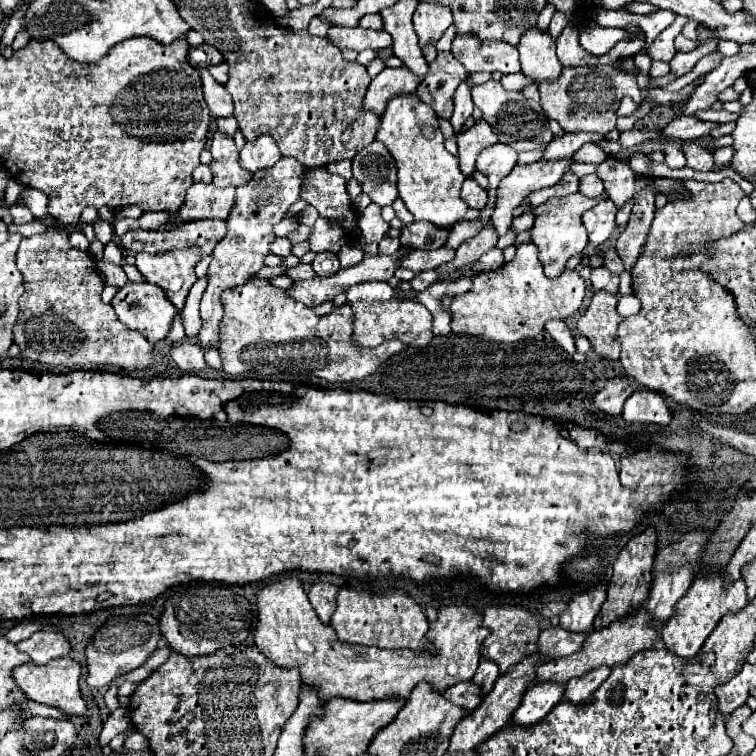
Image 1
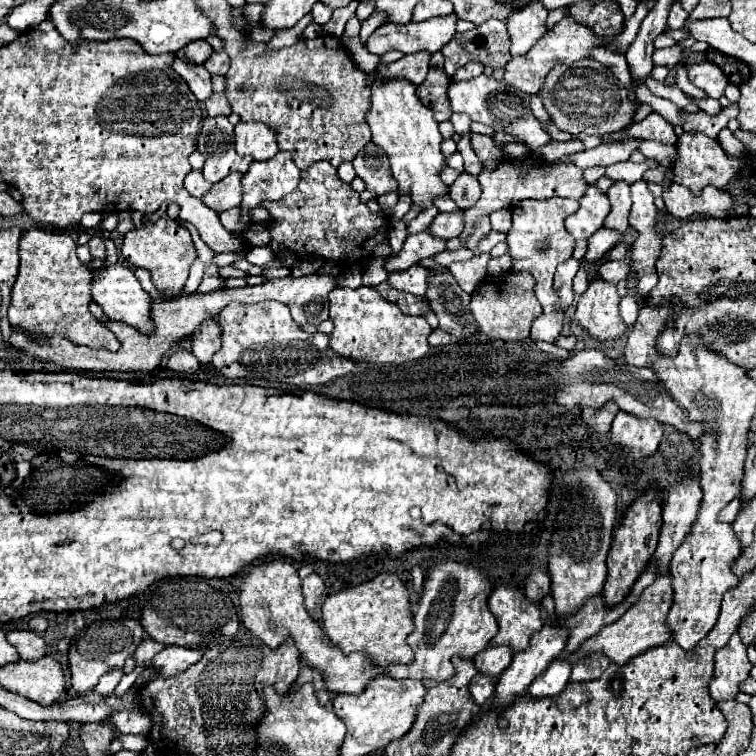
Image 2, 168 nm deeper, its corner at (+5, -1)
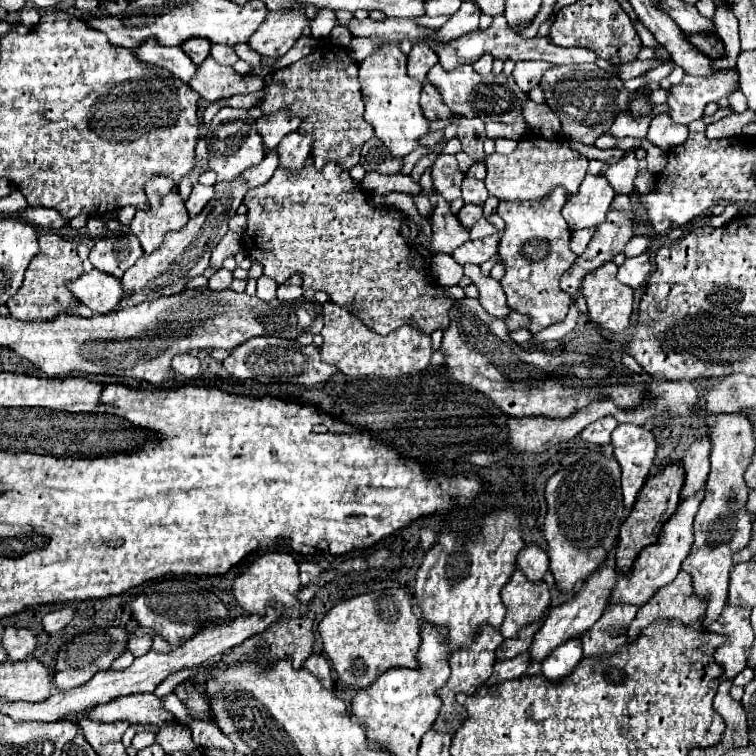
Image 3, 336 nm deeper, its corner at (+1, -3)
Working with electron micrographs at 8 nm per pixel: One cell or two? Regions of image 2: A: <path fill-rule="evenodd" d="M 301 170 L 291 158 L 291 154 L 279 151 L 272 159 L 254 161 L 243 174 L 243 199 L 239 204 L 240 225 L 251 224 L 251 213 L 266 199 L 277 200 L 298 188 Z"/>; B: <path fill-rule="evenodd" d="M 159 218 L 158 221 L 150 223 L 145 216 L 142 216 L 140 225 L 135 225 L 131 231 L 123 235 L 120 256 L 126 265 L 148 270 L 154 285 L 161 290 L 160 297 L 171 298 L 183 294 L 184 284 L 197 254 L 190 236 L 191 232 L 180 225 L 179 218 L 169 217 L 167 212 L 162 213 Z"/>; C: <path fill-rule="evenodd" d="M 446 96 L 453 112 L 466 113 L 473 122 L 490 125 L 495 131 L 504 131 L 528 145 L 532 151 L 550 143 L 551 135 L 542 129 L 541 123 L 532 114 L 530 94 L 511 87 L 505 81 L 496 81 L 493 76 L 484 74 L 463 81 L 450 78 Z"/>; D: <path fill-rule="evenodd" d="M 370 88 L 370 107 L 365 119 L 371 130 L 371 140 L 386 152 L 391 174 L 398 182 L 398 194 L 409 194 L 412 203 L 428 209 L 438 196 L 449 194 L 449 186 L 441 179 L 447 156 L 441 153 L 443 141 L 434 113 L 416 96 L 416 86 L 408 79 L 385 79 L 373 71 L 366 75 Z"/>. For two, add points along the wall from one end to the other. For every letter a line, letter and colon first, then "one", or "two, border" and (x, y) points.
A: one
B: one
C: one
D: one

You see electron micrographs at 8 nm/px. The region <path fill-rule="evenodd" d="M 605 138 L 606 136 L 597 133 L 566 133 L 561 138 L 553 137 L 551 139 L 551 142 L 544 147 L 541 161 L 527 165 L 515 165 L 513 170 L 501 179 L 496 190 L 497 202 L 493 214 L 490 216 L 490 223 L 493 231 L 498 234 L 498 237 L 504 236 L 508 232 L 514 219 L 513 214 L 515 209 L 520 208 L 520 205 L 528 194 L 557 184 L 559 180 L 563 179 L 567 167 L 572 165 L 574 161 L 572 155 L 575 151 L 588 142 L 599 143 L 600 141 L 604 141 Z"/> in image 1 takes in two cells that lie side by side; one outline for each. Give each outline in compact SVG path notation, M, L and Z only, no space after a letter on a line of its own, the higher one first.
M566 133L561 138L553 137L551 142L544 147L541 161L570 158L584 144L599 143L605 138L606 136L597 133Z
M573 157L563 159L552 159L550 161L537 161L527 165L515 165L513 170L507 174L497 187L496 204L493 214L490 216L490 223L493 231L498 234L498 237L504 236L510 229L514 219L513 214L516 208L520 208L525 197L528 194L534 193L536 190L548 188L557 184L563 179L563 175L567 167L572 165Z

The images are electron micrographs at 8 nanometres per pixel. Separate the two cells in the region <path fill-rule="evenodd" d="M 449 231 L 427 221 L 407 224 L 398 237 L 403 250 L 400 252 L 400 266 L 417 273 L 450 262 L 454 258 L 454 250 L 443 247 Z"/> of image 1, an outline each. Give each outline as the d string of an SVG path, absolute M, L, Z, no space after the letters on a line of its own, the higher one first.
M415 221L401 229L399 240L402 250L433 250L443 247L450 229L427 221Z
M437 248L433 250L405 250L400 252L399 264L413 272L433 270L435 267L450 262L454 258L454 250Z

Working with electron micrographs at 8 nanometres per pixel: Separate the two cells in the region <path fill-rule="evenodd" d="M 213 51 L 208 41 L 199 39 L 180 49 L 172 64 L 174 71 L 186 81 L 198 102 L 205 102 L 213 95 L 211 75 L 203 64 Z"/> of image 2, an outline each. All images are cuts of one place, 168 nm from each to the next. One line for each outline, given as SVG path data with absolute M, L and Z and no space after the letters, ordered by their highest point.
M196 40L188 45L185 45L183 49L180 49L175 56L182 58L183 61L192 63L195 65L202 65L205 63L206 59L210 58L212 52L212 46L206 40Z
M175 56L172 68L186 81L198 102L205 102L213 95L211 75L204 67L204 64L195 65Z

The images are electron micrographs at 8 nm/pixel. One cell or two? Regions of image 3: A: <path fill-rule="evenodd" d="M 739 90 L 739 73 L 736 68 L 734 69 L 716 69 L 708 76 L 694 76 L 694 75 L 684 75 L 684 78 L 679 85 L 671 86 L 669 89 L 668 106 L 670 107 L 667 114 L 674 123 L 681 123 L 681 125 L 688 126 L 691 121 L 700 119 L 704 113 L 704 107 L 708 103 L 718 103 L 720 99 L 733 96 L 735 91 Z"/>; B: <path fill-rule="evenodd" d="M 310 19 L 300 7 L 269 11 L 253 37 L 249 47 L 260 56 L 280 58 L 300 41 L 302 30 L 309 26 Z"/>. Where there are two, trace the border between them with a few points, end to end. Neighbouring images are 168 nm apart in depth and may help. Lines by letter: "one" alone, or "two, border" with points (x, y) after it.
A: one
B: one

